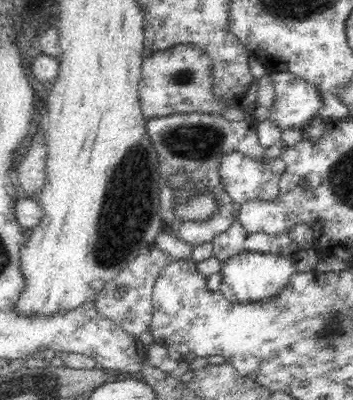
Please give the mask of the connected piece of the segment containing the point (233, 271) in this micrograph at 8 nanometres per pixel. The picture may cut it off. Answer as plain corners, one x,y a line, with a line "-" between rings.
238,253
232,255
222,265
222,283
219,290
229,302
260,302
276,298
288,285
290,277
296,272
295,263
290,256
277,256
261,253

